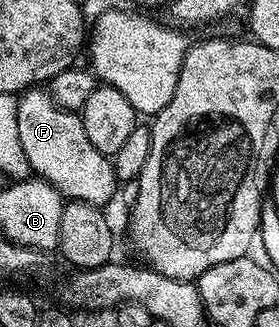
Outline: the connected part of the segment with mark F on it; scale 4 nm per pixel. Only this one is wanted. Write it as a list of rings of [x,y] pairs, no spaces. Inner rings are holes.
[[[46,89],[24,90],[18,95],[17,129],[32,175],[53,184],[64,199],[106,207],[117,187],[115,167],[108,155],[93,148],[82,117],[76,111],[61,108]]]

